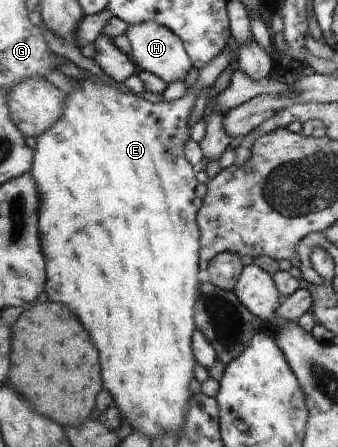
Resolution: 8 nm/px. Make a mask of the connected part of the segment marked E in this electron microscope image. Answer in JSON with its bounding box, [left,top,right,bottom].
[30,38,237,428]

